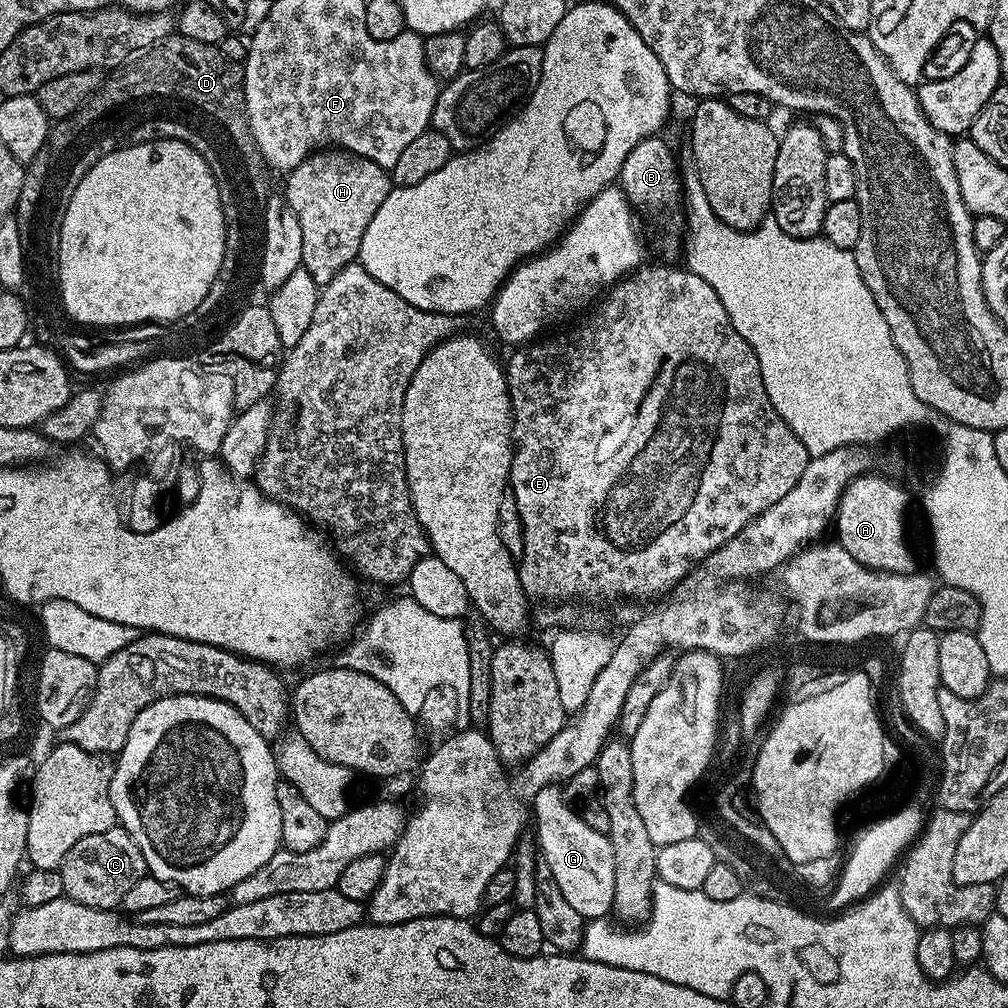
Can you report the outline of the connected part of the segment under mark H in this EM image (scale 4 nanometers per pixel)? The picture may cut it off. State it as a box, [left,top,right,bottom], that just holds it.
[282,148,394,286]

